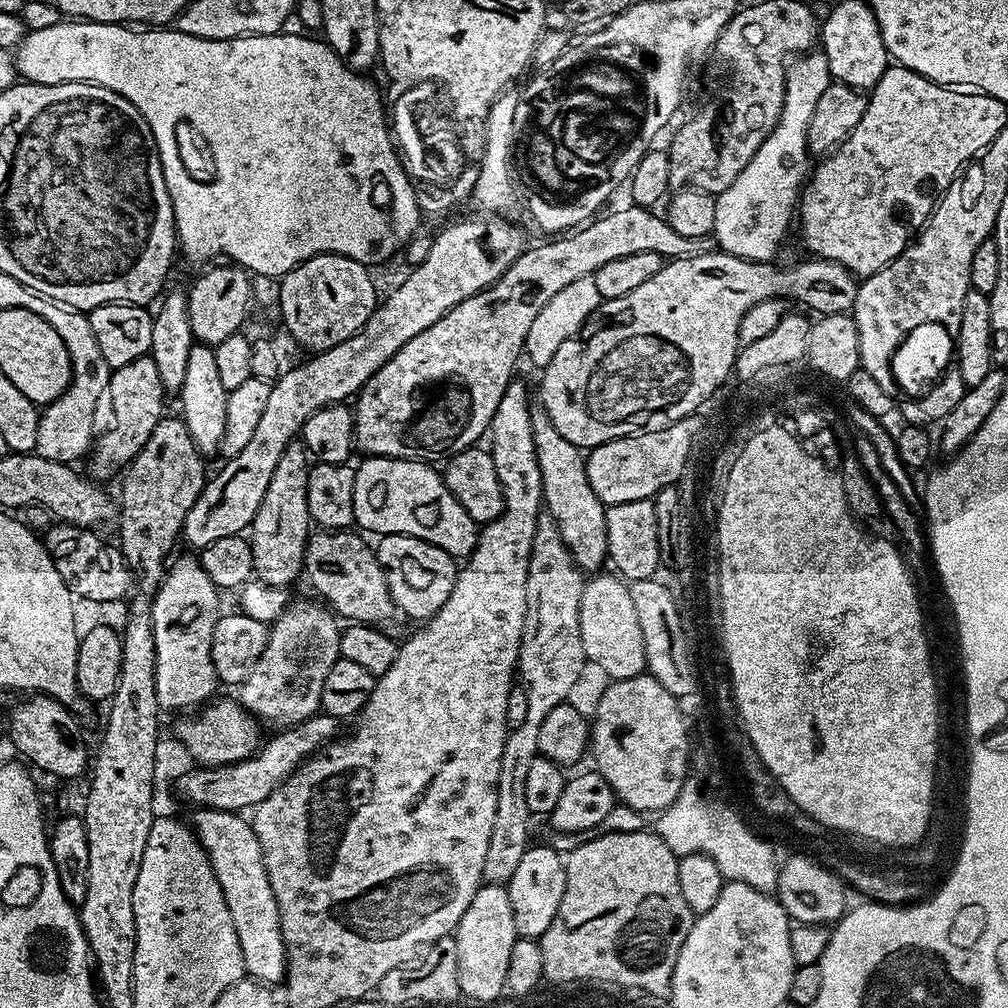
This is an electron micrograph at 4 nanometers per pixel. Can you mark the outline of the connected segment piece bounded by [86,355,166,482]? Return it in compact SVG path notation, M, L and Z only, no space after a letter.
M149 355L115 369L111 373L106 396L109 401L112 399L112 412L116 415L116 425L109 432L101 431L95 437L86 460L87 475L97 482L105 482L104 480L110 479L116 471L119 473L132 461L142 450L142 446L146 446L150 434L154 434L154 426L158 426L158 422L165 415L166 393L162 386L162 378L158 378L158 369Z

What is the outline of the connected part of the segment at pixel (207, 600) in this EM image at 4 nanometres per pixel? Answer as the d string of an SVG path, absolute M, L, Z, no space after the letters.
M195 555L178 556L167 565L160 587L152 597L156 703L164 710L196 710L217 695L218 681L212 665L210 642L214 626L222 615L221 593L216 584L210 582L210 574L202 570Z

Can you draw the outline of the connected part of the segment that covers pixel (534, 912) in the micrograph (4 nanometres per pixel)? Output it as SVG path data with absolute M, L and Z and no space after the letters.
M530 846L526 854L522 854L522 863L514 869L506 885L510 906L514 910L517 937L538 938L546 934L550 922L554 922L554 914L558 914L558 905L562 903L562 894L566 890L565 863L565 857L549 846Z

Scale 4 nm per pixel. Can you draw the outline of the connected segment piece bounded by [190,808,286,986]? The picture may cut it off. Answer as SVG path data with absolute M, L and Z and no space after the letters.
M202 808L191 814L190 827L208 855L218 886L222 886L226 906L230 906L230 918L234 918L234 930L238 930L238 946L242 946L244 971L251 979L276 986L286 976L284 939L280 929L280 911L264 869L258 834L243 815L235 812Z

